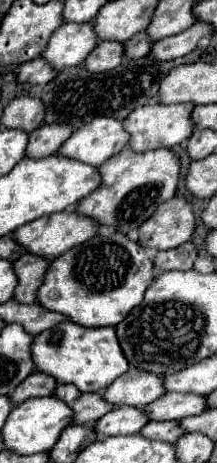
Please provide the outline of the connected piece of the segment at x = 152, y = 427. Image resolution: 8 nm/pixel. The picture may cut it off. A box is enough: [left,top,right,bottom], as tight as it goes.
[140,421,184,441]

